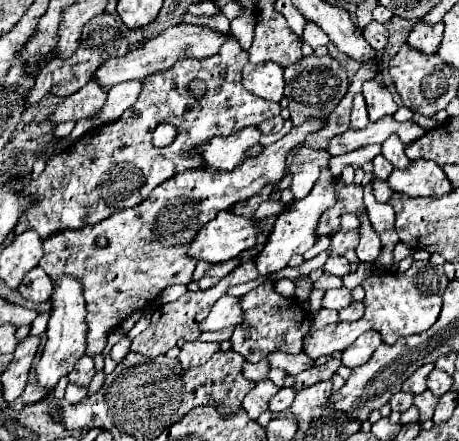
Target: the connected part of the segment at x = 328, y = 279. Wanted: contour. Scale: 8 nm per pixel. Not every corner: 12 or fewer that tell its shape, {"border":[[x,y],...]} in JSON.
{"border":[[327,274],[315,282],[321,290],[341,288],[343,280],[339,276]]}

